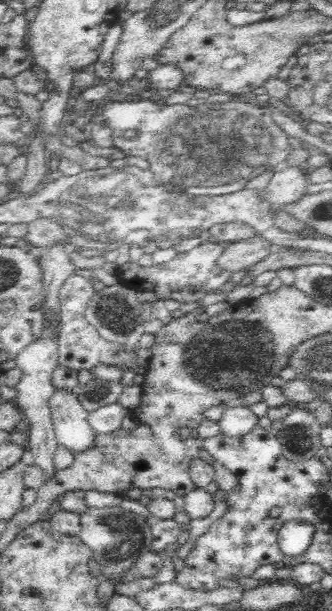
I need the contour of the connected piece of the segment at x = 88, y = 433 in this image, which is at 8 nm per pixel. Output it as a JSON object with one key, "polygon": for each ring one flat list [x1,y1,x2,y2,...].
{"polygon":[[57,391,48,402,54,433,57,435,58,442,72,453,89,450,95,444,95,432,88,421,88,412,79,403,78,398,72,391]]}

